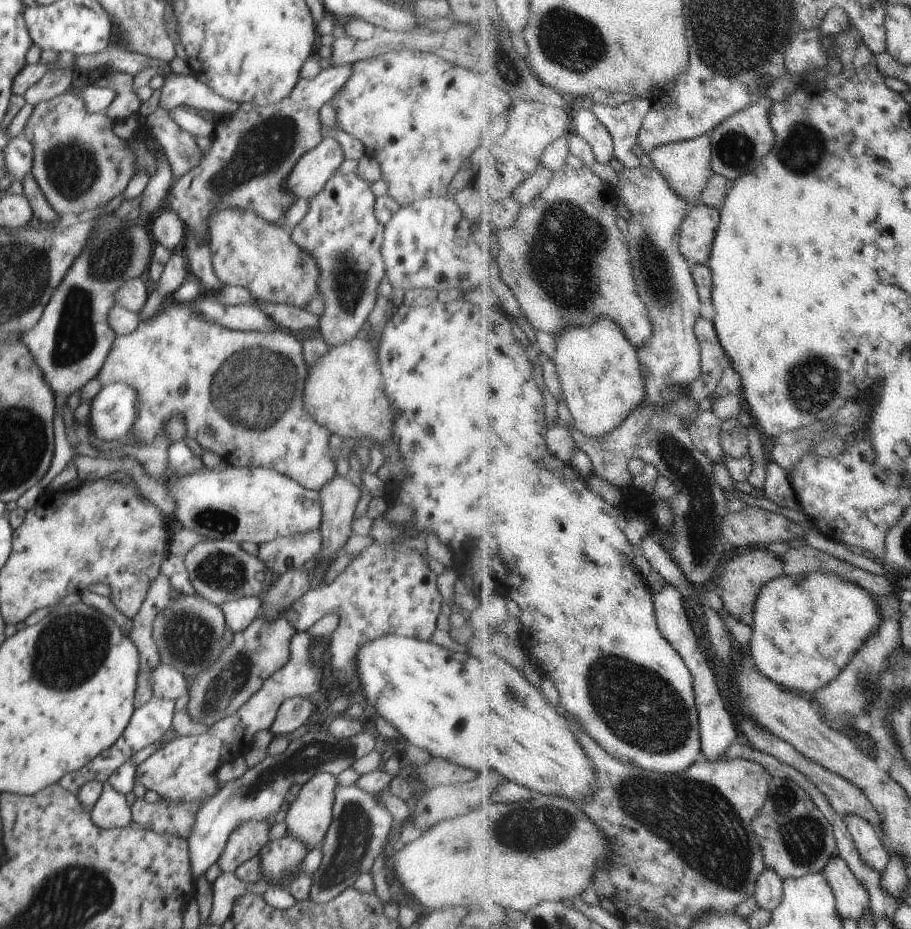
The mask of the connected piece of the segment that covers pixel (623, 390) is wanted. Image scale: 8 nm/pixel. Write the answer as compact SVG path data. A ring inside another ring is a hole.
M602 318L592 326L568 326L556 340L558 350L554 362L576 426L592 438L608 436L620 428L648 396L639 347L628 338L628 332L610 318Z

